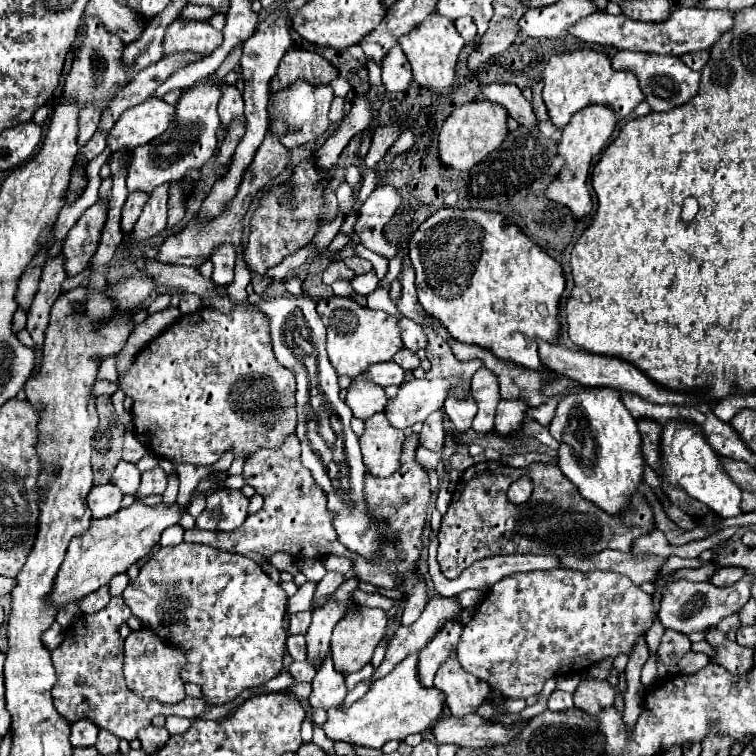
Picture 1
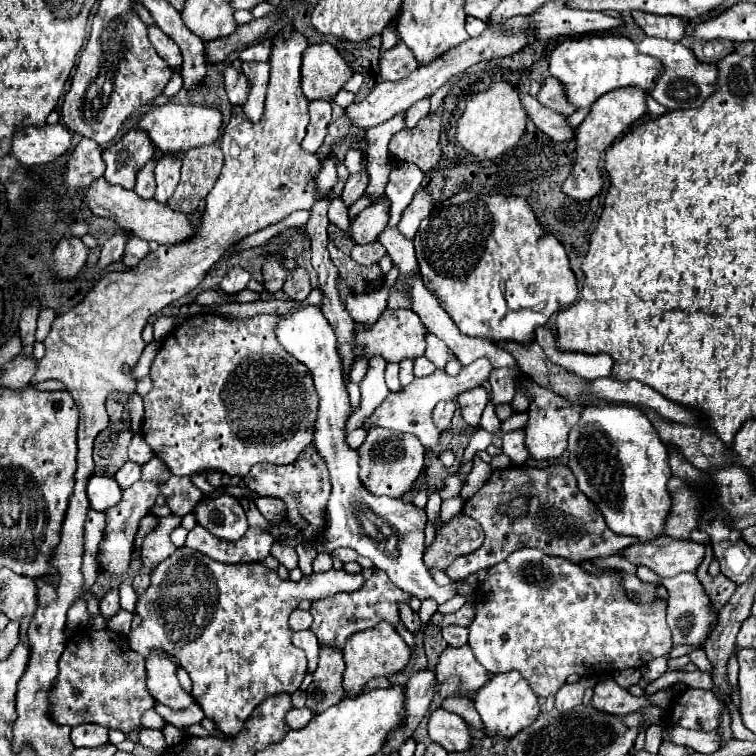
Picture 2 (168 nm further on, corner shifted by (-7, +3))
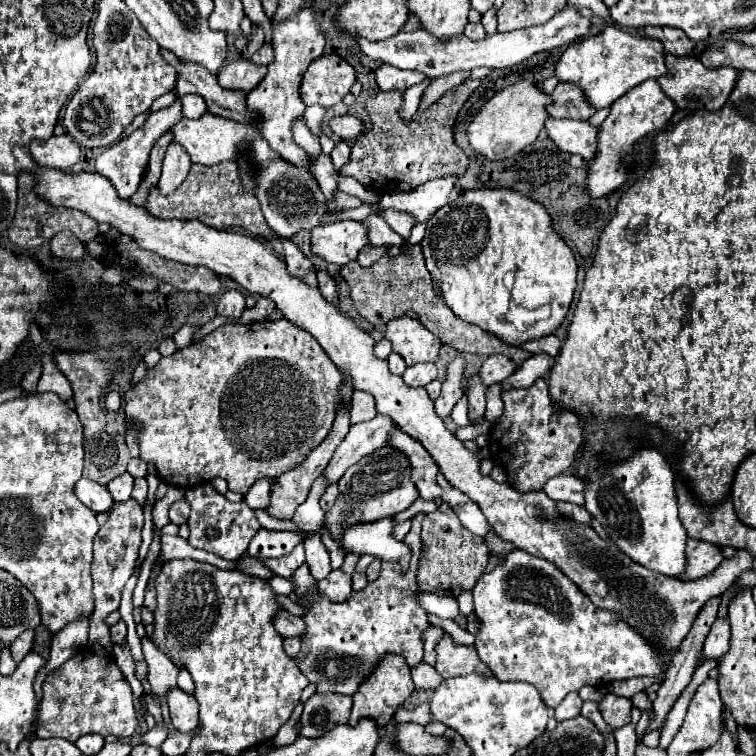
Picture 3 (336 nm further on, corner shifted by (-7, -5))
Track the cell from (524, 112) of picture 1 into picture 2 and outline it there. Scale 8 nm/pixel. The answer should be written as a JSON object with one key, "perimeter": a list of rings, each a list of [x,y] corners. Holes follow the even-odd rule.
{"perimeter":[[[521,92],[521,102],[535,126],[557,142],[569,142],[575,138],[575,128],[567,122],[567,116],[541,106],[531,94]]]}

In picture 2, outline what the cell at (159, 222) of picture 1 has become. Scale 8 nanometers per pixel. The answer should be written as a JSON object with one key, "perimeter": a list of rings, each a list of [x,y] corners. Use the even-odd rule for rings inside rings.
{"perimeter":[[[165,154],[155,168],[155,178],[157,178],[157,192],[155,198],[161,204],[167,204],[169,196],[173,194],[175,186],[179,184],[179,170],[181,170],[181,158],[175,154]]]}

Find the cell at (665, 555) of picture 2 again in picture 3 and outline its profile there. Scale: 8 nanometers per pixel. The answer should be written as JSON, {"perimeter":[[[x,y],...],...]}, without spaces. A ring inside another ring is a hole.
{"perimeter":[[[687,540],[685,556],[687,556],[685,572],[681,576],[677,576],[677,580],[703,578],[705,574],[713,572],[723,560],[719,546],[709,544],[709,542],[701,542],[701,540]]]}

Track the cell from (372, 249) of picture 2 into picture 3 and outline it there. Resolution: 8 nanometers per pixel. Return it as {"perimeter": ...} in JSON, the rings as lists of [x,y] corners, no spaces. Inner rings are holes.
{"perimeter":[[[365,246],[359,256],[357,256],[357,262],[361,266],[371,266],[373,262],[377,262],[383,254],[387,254],[387,248],[375,248],[375,246]]]}

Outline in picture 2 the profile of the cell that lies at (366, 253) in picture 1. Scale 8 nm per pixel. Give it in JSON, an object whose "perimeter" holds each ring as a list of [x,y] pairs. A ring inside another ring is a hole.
{"perimeter":[[[339,178],[333,190],[335,198],[330,204],[327,216],[330,223],[335,224],[339,229],[348,234],[350,224],[348,218],[348,208],[344,205],[341,199],[341,194],[343,192],[344,185],[345,182],[343,182],[343,180]]]}

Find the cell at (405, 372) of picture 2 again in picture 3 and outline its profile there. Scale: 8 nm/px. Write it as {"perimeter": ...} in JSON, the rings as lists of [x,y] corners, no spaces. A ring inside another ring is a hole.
{"perimeter":[[[431,362],[409,366],[409,368],[405,370],[405,374],[403,374],[405,384],[409,384],[411,388],[425,386],[427,382],[431,382],[431,380],[435,380],[435,378],[437,378],[437,366],[431,364]]]}

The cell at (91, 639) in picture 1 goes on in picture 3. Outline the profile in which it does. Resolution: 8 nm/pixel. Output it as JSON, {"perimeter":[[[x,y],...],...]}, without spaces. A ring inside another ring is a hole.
{"perimeter":[[[81,650],[63,666],[53,670],[43,682],[37,736],[65,738],[69,742],[75,742],[85,734],[113,734],[117,738],[131,738],[141,724],[137,718],[137,704],[141,706],[143,716],[147,716],[143,700],[133,696],[133,690],[123,672],[117,668],[113,656],[97,656],[89,650]]]}

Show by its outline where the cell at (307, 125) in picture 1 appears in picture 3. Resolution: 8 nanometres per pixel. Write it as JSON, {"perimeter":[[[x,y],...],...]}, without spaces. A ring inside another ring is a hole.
{"perimeter":[[[309,106],[307,110],[305,110],[305,116],[303,116],[303,120],[305,120],[305,124],[307,124],[307,128],[313,132],[313,136],[321,136],[321,124],[323,124],[323,120],[325,120],[325,108],[323,106]]]}

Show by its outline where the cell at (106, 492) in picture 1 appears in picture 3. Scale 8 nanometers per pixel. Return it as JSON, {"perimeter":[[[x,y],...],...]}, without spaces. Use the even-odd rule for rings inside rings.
{"perimeter":[[[81,478],[77,484],[75,484],[75,494],[77,498],[87,506],[91,508],[93,512],[109,512],[111,506],[113,506],[113,498],[109,496],[109,490],[89,478]]]}

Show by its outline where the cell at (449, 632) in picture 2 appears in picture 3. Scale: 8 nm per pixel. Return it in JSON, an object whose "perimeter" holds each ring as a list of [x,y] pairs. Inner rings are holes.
{"perimeter":[[[433,614],[427,615],[428,621],[431,624],[437,624],[437,626],[443,626],[445,628],[445,632],[451,636],[451,640],[455,642],[455,644],[463,644],[463,646],[473,646],[473,642],[475,642],[475,636],[471,634],[471,632],[467,632],[467,630],[463,630],[457,622],[453,622],[450,619],[442,619]]]}

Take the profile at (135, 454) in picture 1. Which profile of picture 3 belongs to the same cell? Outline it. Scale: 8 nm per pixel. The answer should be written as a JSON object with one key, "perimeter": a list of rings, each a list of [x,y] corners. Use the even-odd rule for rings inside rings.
{"perimeter":[[[137,456],[137,458],[131,458],[127,472],[129,472],[131,476],[135,476],[135,478],[143,478],[143,476],[147,474],[147,462],[145,462],[143,458],[139,458],[139,456]]]}

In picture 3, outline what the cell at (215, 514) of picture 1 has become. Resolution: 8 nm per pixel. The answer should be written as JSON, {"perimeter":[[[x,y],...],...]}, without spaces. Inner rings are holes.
{"perimeter":[[[205,482],[205,484],[199,484],[195,488],[185,490],[185,498],[191,504],[189,544],[193,548],[213,552],[213,554],[217,554],[221,558],[227,558],[227,560],[239,560],[249,546],[249,540],[261,528],[253,510],[243,500],[241,502],[229,502],[225,496],[221,496],[211,486],[211,482]]]}

